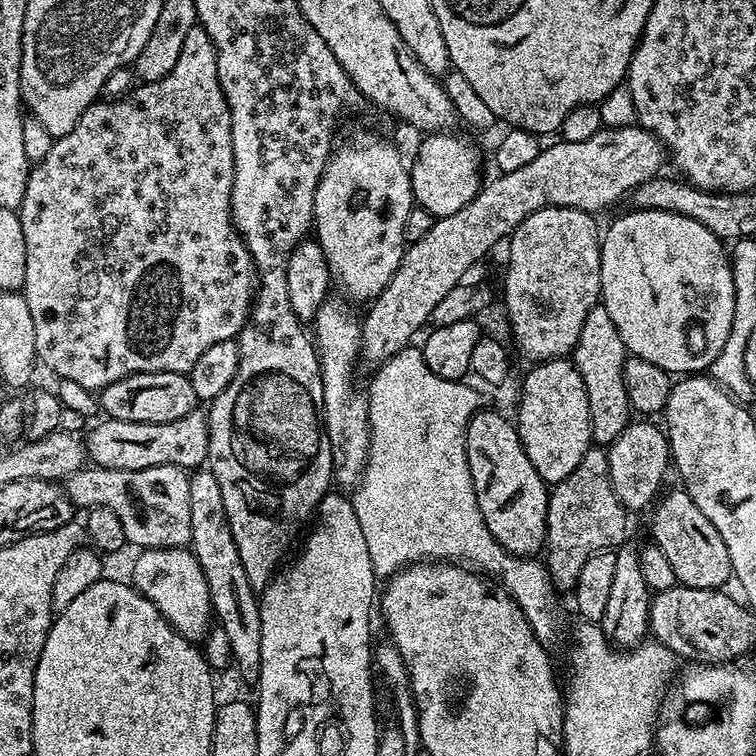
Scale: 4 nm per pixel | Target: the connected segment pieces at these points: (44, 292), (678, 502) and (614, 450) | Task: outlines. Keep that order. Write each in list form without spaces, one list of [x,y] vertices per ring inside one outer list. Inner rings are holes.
[[[199,26],[192,28],[190,34],[186,34],[186,43],[182,46],[182,54],[178,54],[178,62],[174,65],[174,70],[170,70],[170,74],[166,74],[166,78],[162,78],[158,82],[141,83],[139,87],[134,89],[129,96],[122,97],[121,100],[107,100],[107,98],[104,98],[92,104],[84,111],[82,118],[78,118],[78,122],[74,126],[74,130],[70,130],[70,134],[57,136],[53,139],[50,154],[46,154],[46,158],[42,158],[42,162],[38,162],[29,171],[26,194],[22,198],[18,209],[22,222],[22,234],[26,238],[26,278],[24,279],[22,295],[26,298],[26,306],[30,306],[30,314],[34,318],[34,346],[36,347],[37,361],[43,367],[45,364],[56,375],[56,378],[78,382],[78,386],[93,390],[105,388],[110,386],[110,382],[118,382],[130,374],[138,374],[139,372],[183,372],[187,374],[194,366],[194,362],[198,362],[198,358],[202,358],[202,354],[206,354],[206,350],[210,350],[210,346],[214,346],[223,340],[239,337],[240,331],[244,329],[252,311],[252,301],[256,295],[258,283],[256,267],[252,261],[250,250],[244,244],[243,238],[236,233],[236,227],[232,224],[234,146],[232,145],[232,131],[230,130],[230,106],[224,97],[222,82],[218,82],[218,58],[214,50],[214,42],[210,42],[210,34],[206,34],[206,30]]]
[[[667,492],[659,497],[652,514],[651,543],[666,554],[679,583],[691,588],[723,589],[724,583],[731,581],[733,575],[730,554],[726,550],[726,542],[722,542],[722,534],[718,534],[718,530],[714,530],[714,522],[694,506],[694,498],[690,498],[688,492]]]
[[[648,418],[633,419],[622,430],[622,434],[618,434],[614,443],[607,445],[606,448],[614,492],[618,494],[622,506],[632,514],[642,511],[648,503],[651,505],[661,495],[665,487],[664,475],[667,474],[668,468],[670,472],[672,450],[668,437],[661,425],[659,428],[652,423],[656,422]]]

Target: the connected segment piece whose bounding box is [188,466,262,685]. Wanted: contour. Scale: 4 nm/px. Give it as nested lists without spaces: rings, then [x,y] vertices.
[[[201,466],[189,475],[190,482],[190,550],[198,558],[198,566],[202,566],[202,574],[206,574],[206,586],[210,590],[210,600],[215,623],[226,634],[232,651],[232,664],[240,671],[246,683],[255,685],[260,679],[262,670],[262,618],[257,589],[250,586],[250,578],[246,578],[246,569],[242,567],[242,558],[238,558],[238,546],[234,546],[234,534],[230,534],[230,522],[226,518],[226,506],[222,503],[222,490],[218,487],[218,478],[214,478],[207,466]]]

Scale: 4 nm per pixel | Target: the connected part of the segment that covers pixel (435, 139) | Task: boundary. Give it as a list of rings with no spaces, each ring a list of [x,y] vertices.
[[[445,130],[443,132],[434,132],[423,137],[424,141],[421,142],[420,145],[416,148],[416,157],[413,160],[410,160],[410,171],[412,174],[412,198],[413,201],[419,207],[425,208],[433,218],[439,218],[442,216],[449,216],[450,214],[454,214],[458,210],[462,210],[465,206],[467,206],[476,195],[480,193],[482,187],[482,179],[480,180],[480,152],[475,148],[474,145],[471,144],[470,141],[467,140],[464,136],[455,136],[457,133],[452,130]]]

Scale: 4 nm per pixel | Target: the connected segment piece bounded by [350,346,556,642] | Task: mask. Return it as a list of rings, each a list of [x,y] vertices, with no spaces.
[[[416,346],[403,348],[401,352],[390,357],[386,363],[379,365],[375,369],[375,372],[376,377],[373,378],[372,385],[366,388],[366,395],[368,397],[368,425],[370,426],[368,464],[364,467],[362,478],[351,493],[350,499],[354,506],[354,514],[358,514],[358,522],[362,526],[362,534],[366,537],[366,547],[370,554],[370,566],[374,566],[377,577],[391,578],[400,569],[417,562],[459,562],[461,565],[467,566],[469,569],[495,580],[501,588],[506,589],[516,599],[522,612],[526,614],[530,626],[536,632],[536,637],[541,642],[548,642],[548,639],[556,632],[556,616],[552,613],[552,595],[554,595],[554,589],[552,579],[548,577],[547,567],[541,561],[539,564],[539,559],[515,556],[507,552],[494,538],[494,534],[490,534],[490,526],[486,526],[486,522],[482,522],[482,510],[478,510],[478,498],[474,494],[474,482],[470,478],[470,466],[466,458],[466,430],[472,416],[476,412],[481,411],[482,404],[480,404],[479,394],[468,385],[468,382],[438,378],[438,374],[434,374],[434,370],[430,370],[430,366],[426,366],[424,353]]]

